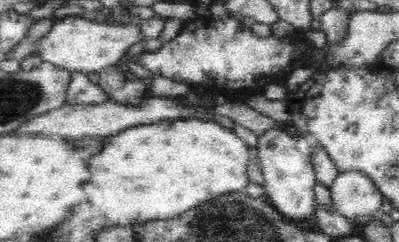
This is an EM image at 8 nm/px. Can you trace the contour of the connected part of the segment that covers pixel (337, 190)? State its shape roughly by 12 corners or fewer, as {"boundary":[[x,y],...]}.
{"boundary":[[359,171],[328,185],[333,209],[356,224],[383,197]]}

